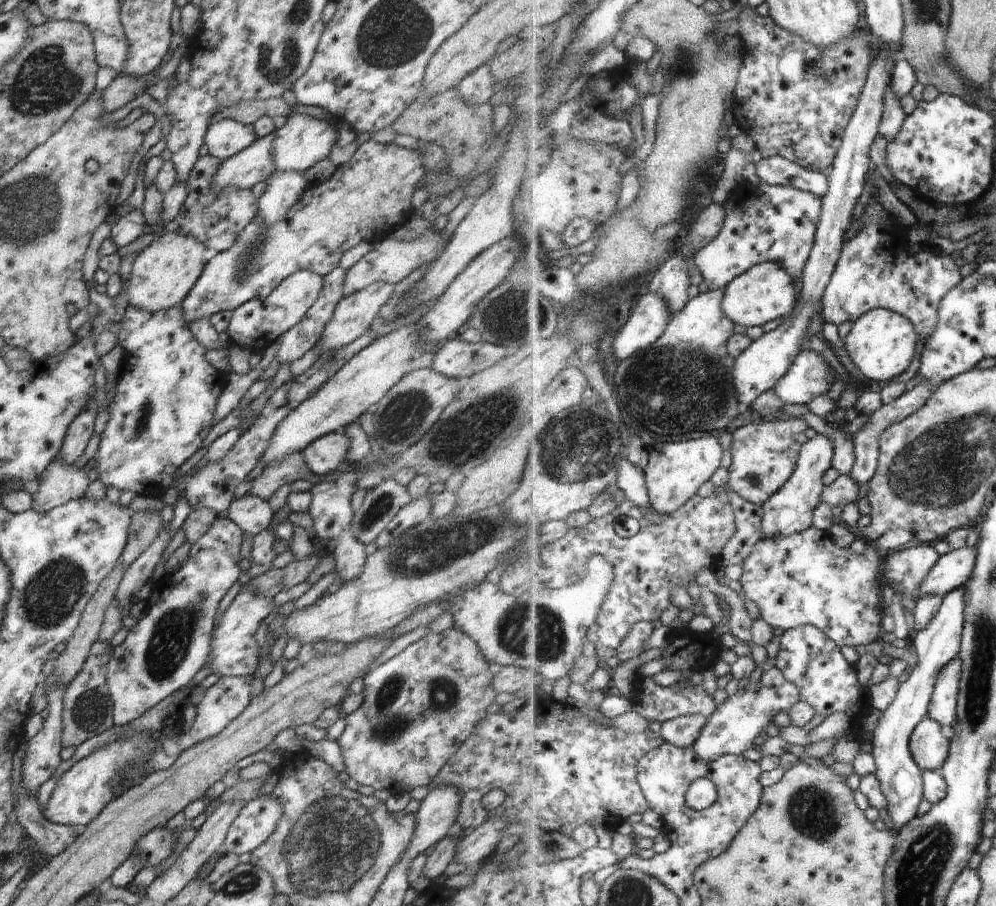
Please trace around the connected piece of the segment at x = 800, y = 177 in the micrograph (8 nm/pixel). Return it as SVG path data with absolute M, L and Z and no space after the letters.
M768 156L755 164L758 177L770 185L798 188L826 197L830 190L827 172L812 171L782 156Z

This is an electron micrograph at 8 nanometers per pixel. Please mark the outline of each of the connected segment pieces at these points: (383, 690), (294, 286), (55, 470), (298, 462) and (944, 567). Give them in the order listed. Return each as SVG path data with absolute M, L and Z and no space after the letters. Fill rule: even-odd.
M456 628L444 630L444 632L440 632L440 634L427 633L421 640L416 640L414 644L410 644L410 646L404 648L404 650L402 650L398 656L394 656L392 660L388 660L388 662L382 664L382 666L371 670L362 680L362 682L364 682L364 690L361 692L361 694L364 694L362 706L353 714L344 716L346 719L346 728L344 728L342 736L338 739L340 750L342 750L342 758L344 759L344 771L348 773L351 780L358 782L360 785L372 786L375 791L388 790L392 795L403 794L414 790L414 788L430 787L432 780L440 773L444 764L457 753L458 748L466 742L466 738L468 738L470 734L473 734L478 722L487 714L486 709L496 702L503 700L503 698L494 691L494 688L492 688L495 670L496 668L482 655L476 642L471 640L470 636L466 636L464 632L460 632L460 630Z
M299 271L288 276L269 296L253 299L233 311L228 335L230 342L248 348L253 354L266 350L282 334L291 330L316 302L324 286L324 277L314 272Z
M52 460L39 477L40 486L32 495L32 509L46 514L70 500L83 498L91 484L84 471L62 460Z
M301 452L284 456L280 462L268 464L258 478L254 478L248 496L256 496L268 502L277 490L294 483L294 480L308 480L313 485L319 483L318 475L313 474L302 460Z
M968 546L941 556L941 560L934 566L930 576L920 588L920 599L924 596L948 596L950 592L964 587L978 563L978 547Z

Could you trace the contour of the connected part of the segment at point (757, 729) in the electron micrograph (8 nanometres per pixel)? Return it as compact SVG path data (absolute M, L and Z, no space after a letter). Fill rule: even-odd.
M776 665L769 666L756 683L748 684L738 689L724 704L718 706L717 712L710 716L708 724L704 726L702 735L696 742L695 750L702 756L702 760L714 762L726 754L741 756L747 750L755 748L756 738L763 737L766 727L774 722L777 713L790 712L798 702L802 701L802 690L798 684L790 682Z

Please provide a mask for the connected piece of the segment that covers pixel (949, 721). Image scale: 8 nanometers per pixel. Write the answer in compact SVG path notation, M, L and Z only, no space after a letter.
M958 656L956 660L950 662L947 668L942 670L935 688L929 717L940 722L942 726L956 727L959 722L962 672L962 657Z

